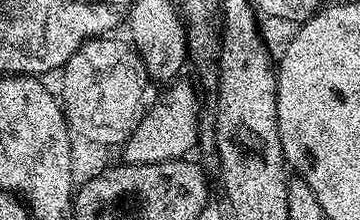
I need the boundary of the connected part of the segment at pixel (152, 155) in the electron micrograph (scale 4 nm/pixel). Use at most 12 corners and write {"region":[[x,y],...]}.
{"region":[[174,82],[123,144],[126,163],[162,163],[198,146],[199,104]]}

